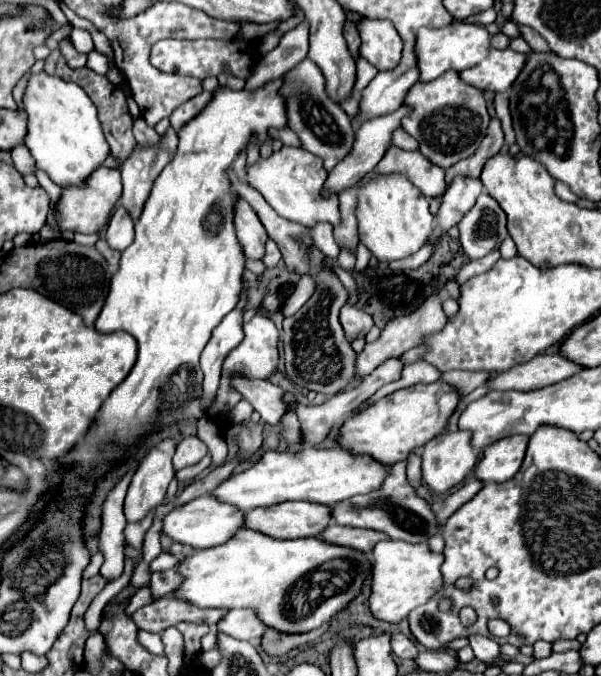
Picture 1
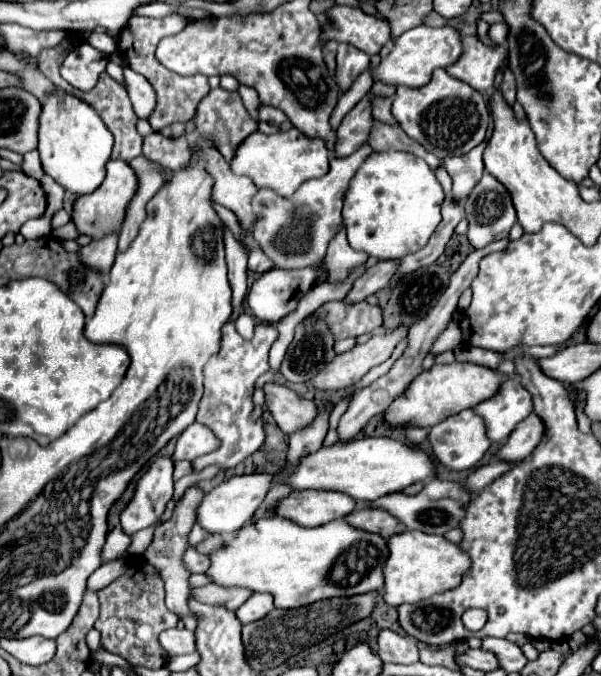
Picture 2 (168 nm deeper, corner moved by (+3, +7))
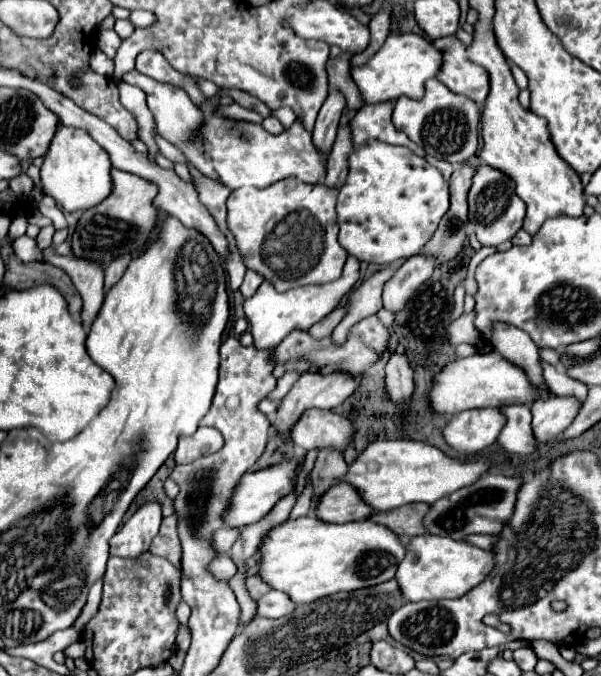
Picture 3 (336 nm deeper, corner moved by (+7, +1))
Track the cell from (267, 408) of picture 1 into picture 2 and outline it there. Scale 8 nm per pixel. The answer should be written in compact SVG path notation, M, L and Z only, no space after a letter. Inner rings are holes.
M266 383L264 391L266 391L266 405L268 405L270 413L274 415L278 427L286 435L292 435L292 433L308 427L318 415L318 407L314 401L298 397L286 385Z

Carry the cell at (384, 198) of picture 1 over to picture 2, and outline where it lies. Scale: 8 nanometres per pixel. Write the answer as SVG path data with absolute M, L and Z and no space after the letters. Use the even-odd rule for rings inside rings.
M372 151L360 165L344 195L344 227L348 243L376 259L400 259L416 253L440 223L444 191L424 159L404 151Z

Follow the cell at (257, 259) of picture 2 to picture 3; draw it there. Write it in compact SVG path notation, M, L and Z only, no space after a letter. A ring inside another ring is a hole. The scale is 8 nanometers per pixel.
M248 269L246 275L244 275L244 283L242 283L242 287L240 287L242 295L244 295L244 297L250 297L250 293L256 291L256 289L262 285L262 281L264 281L264 277L260 277L260 273Z

